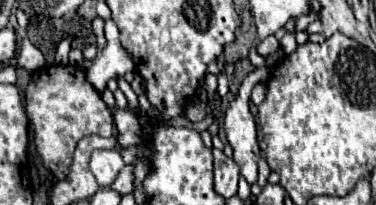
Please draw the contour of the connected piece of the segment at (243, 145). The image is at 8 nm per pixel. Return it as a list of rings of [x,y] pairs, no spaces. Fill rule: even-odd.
[[[267,67],[255,69],[249,73],[249,77],[241,83],[237,97],[229,103],[225,111],[225,135],[229,145],[233,147],[233,159],[241,167],[241,175],[249,185],[257,183],[257,161],[261,155],[259,143],[257,143],[257,129],[255,119],[249,111],[249,97],[257,83],[269,77]]]

